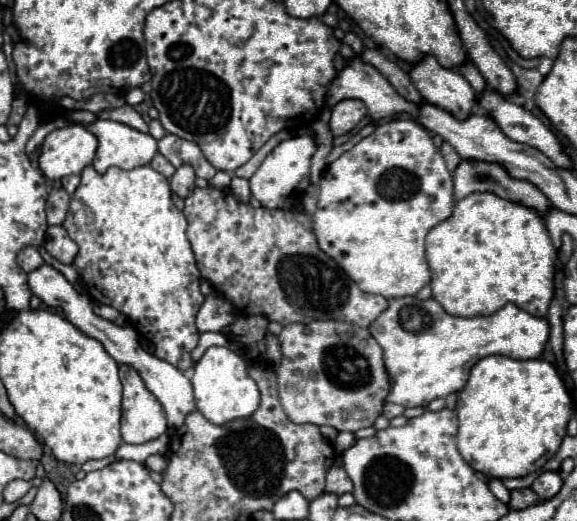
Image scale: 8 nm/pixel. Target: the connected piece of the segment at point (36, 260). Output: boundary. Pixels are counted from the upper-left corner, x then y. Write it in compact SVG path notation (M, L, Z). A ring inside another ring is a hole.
M25 247L25 249L21 249L19 255L17 255L17 261L19 261L21 269L27 271L27 273L33 271L33 269L37 269L37 267L43 263L43 259L41 259L41 255L39 255L39 251L37 251L35 247Z

